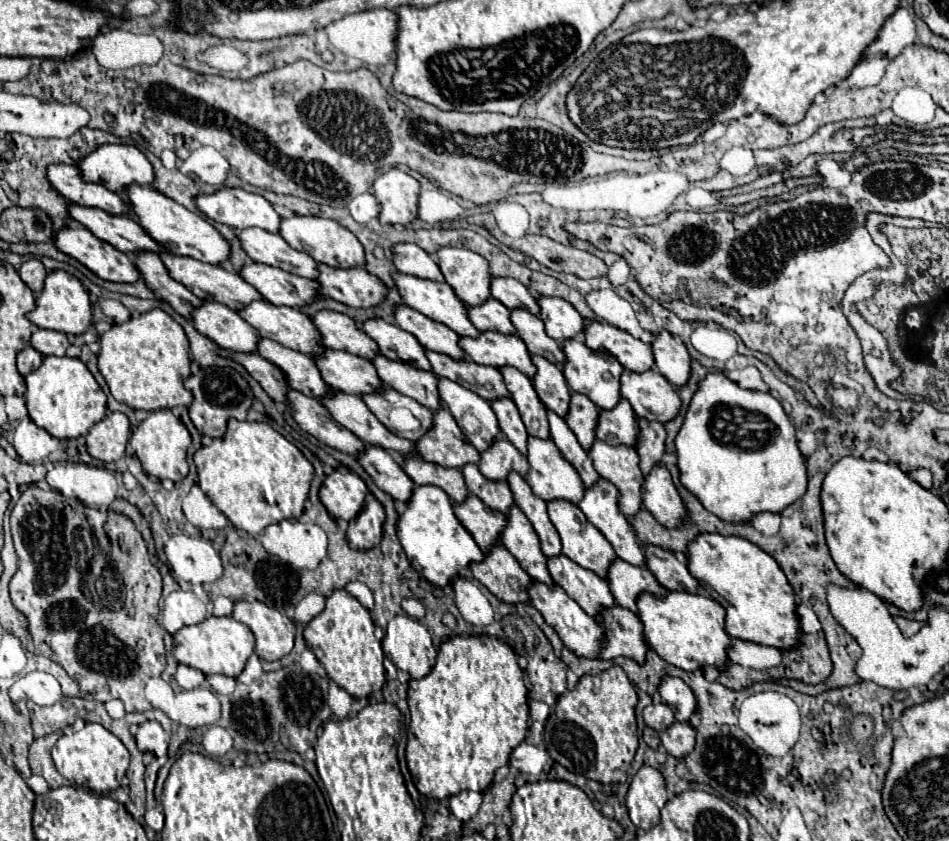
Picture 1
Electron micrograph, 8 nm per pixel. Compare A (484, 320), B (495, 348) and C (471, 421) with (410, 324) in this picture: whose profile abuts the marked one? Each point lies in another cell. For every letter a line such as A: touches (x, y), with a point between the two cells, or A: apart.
A: apart
B: touches (459, 346)
C: apart

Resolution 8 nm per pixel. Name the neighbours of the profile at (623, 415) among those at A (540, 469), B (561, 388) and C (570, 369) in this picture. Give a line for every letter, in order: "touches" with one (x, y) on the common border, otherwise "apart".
A: apart
B: apart
C: touches (612, 406)

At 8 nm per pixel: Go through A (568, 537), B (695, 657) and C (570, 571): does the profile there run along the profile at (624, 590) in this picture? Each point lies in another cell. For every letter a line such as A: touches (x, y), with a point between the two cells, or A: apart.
A: touches (608, 567)
B: touches (647, 592)
C: touches (610, 591)

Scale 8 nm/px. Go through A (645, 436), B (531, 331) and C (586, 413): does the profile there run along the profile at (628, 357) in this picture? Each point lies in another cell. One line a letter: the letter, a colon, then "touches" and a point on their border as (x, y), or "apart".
A: apart
B: apart
C: apart

